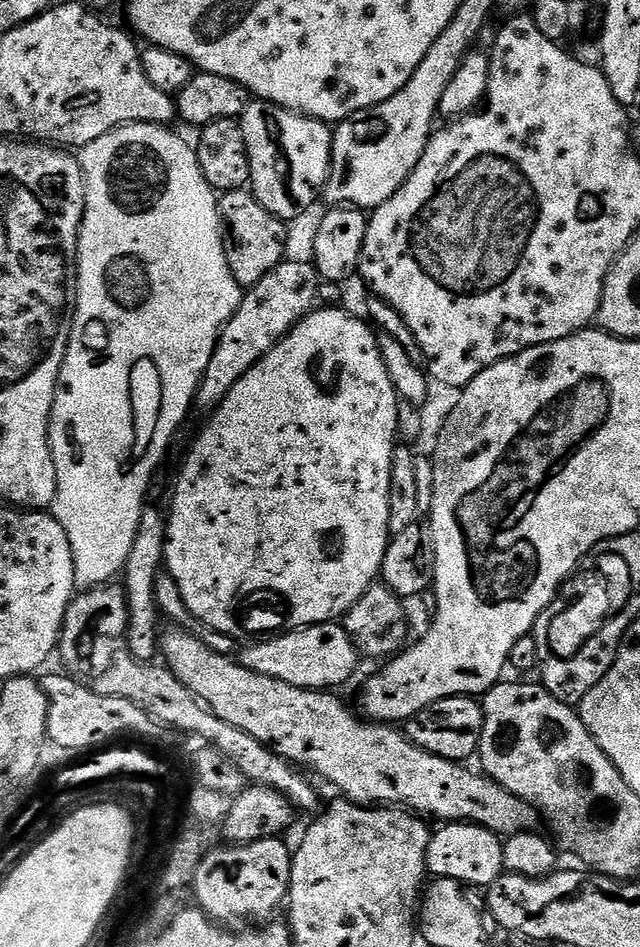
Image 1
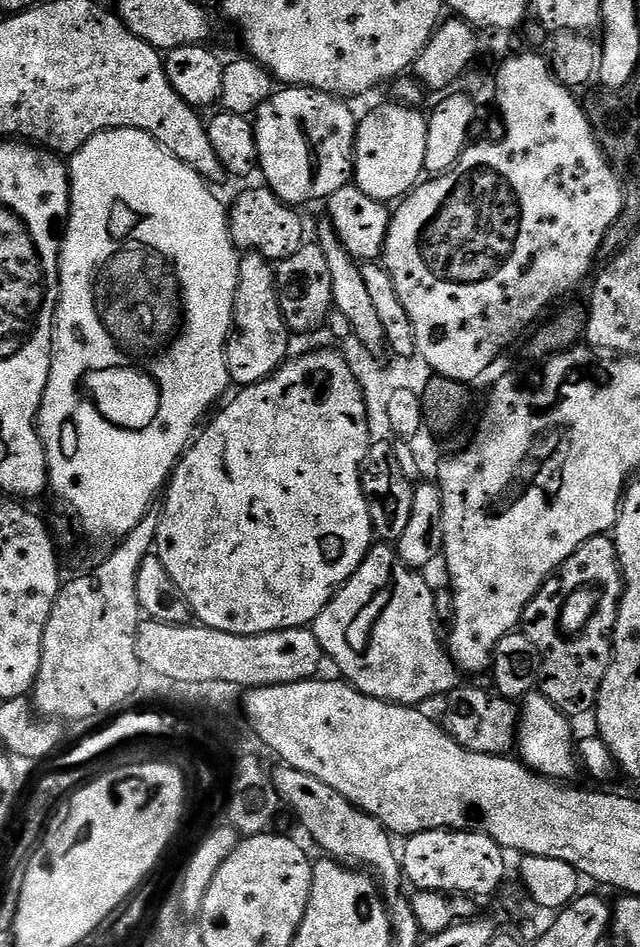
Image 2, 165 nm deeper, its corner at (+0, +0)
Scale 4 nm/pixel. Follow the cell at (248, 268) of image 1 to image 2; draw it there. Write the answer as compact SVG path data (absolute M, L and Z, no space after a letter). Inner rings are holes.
M266 186L260 188L248 188L236 201L233 202L232 208L228 212L228 229L232 235L232 242L236 245L241 253L256 252L262 258L271 261L279 262L290 258L294 254L298 254L298 250L304 247L306 237L304 237L304 224L300 221L300 216L295 207L289 206L281 202L272 191Z

